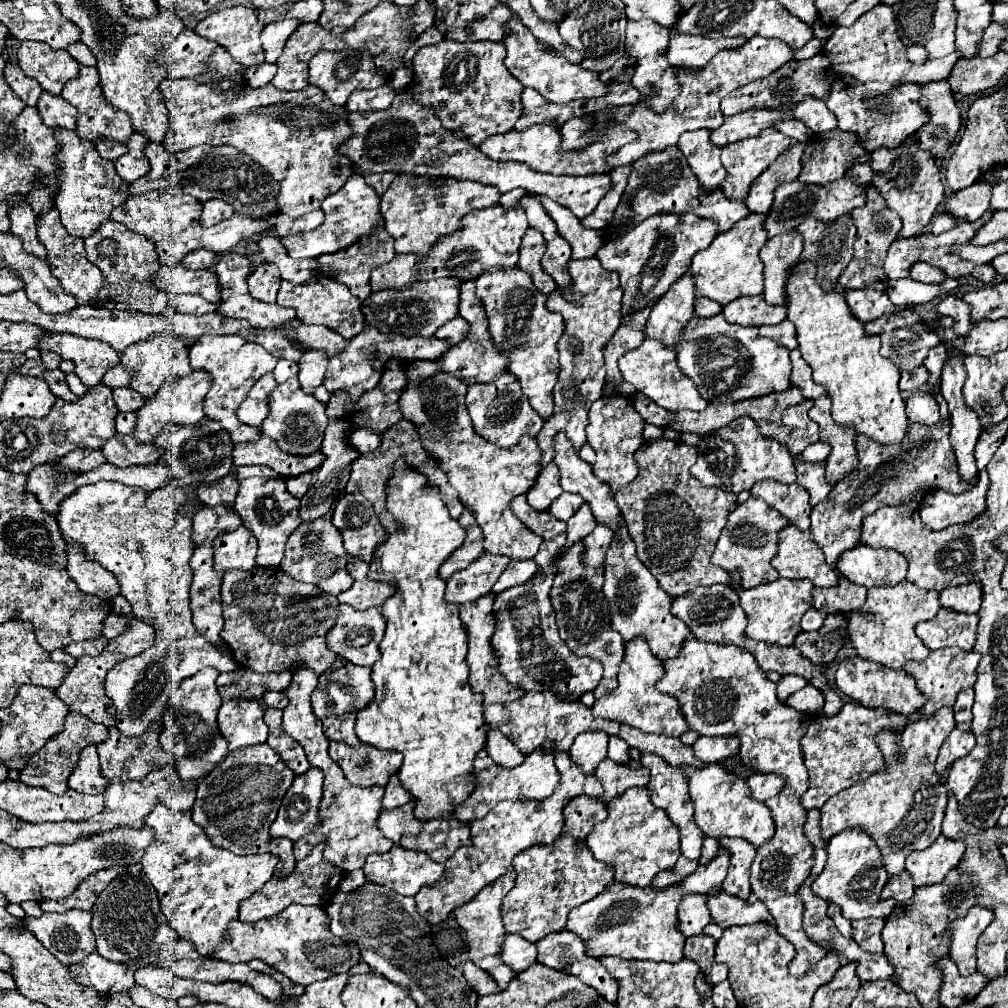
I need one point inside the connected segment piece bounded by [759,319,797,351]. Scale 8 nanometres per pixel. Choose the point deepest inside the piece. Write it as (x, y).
(784, 333)

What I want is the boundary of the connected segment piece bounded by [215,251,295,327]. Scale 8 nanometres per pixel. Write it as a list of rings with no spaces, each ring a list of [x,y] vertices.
[[[235,251],[219,253],[217,255],[215,273],[217,273],[219,285],[221,285],[221,305],[219,305],[219,313],[223,313],[225,317],[247,319],[253,327],[277,327],[277,325],[283,325],[283,323],[295,319],[295,311],[291,307],[281,307],[277,303],[263,303],[263,301],[257,301],[257,299],[253,299],[249,295],[249,291],[247,291],[247,275],[253,269],[255,269],[255,259],[251,263],[247,255],[239,255]]]

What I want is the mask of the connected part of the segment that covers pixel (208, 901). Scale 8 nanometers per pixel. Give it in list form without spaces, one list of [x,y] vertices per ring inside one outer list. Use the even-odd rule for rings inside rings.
[[[161,801],[145,817],[155,829],[155,843],[145,849],[141,867],[157,889],[161,909],[179,939],[191,941],[201,957],[213,955],[225,937],[227,923],[239,917],[239,903],[261,889],[271,877],[277,855],[233,855],[209,843],[189,811],[171,811]]]

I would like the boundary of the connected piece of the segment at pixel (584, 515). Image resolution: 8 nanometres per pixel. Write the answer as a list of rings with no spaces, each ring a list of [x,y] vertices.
[[[583,503],[581,509],[567,521],[567,543],[563,549],[571,547],[575,541],[581,541],[585,535],[589,535],[595,527],[595,517],[589,509],[589,503]]]

